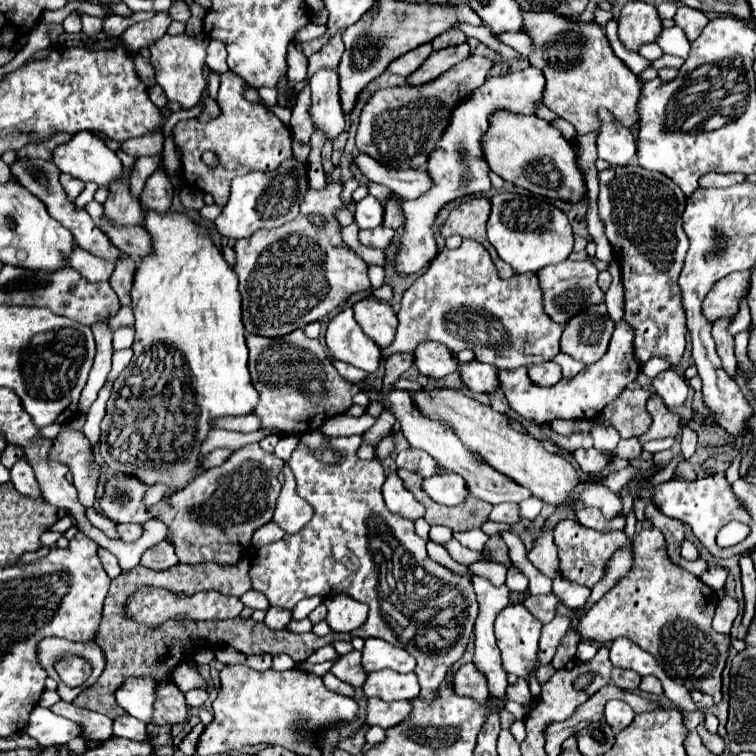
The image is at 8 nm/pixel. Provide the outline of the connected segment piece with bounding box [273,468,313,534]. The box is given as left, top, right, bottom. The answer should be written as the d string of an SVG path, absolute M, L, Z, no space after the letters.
M285 468L285 482L275 506L273 522L287 534L301 530L313 516L313 508L296 494L296 481L290 468Z

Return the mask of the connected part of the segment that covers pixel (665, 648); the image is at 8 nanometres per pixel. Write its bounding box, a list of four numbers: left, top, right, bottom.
[579,528,731,704]

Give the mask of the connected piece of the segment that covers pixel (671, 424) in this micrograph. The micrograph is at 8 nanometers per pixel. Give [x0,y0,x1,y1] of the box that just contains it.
[639,396,681,444]

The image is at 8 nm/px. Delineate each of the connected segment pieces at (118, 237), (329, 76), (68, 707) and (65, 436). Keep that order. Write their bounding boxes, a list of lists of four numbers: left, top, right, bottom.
[[99,218,153,260],[309,70,345,142],[50,700,113,740],[49,428,99,506]]

